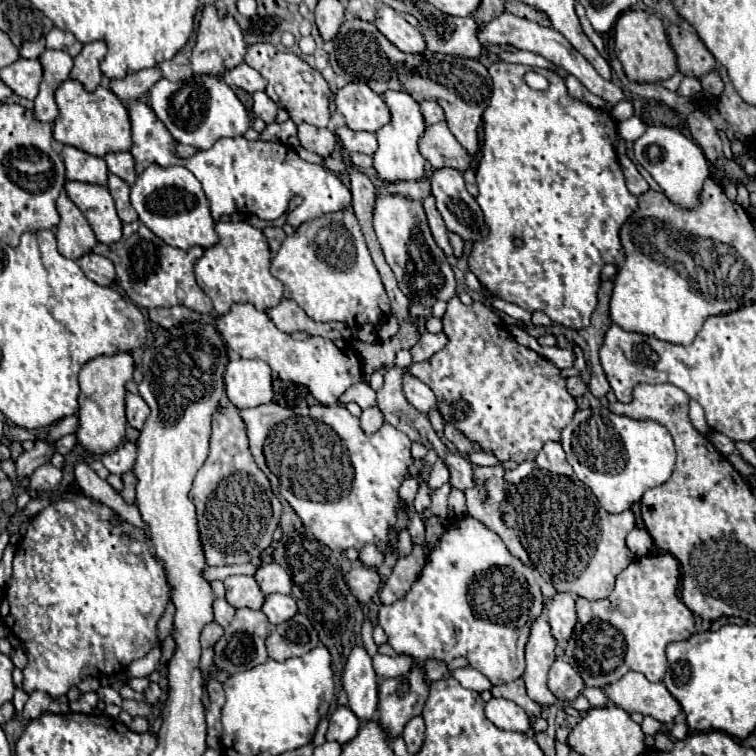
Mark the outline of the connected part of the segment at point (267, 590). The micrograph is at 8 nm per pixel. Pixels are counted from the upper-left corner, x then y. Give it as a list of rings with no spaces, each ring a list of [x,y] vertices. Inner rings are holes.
[[[262,564],[258,566],[254,580],[258,582],[260,590],[268,596],[268,594],[290,594],[290,574],[280,566],[280,564]]]

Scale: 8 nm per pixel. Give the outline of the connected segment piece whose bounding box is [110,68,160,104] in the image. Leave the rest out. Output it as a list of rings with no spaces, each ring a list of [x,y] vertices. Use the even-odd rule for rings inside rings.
[[[148,68],[148,70],[138,70],[134,74],[128,74],[124,80],[110,80],[110,90],[126,104],[130,100],[136,100],[160,80],[160,70],[158,68]],[[158,72],[158,78],[156,78]]]

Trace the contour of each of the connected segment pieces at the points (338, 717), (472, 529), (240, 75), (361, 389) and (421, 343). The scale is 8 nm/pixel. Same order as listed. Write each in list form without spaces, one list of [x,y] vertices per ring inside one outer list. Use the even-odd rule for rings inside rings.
[[[336,708],[330,714],[330,728],[326,732],[326,740],[338,742],[344,746],[358,734],[358,728],[360,728],[360,722],[350,712],[350,708]]]
[[[464,516],[448,526],[438,544],[430,550],[428,562],[422,566],[410,592],[406,592],[402,600],[380,608],[378,626],[386,632],[388,644],[396,650],[396,654],[412,656],[416,662],[424,662],[428,658],[442,662],[466,658],[470,668],[482,672],[496,686],[516,680],[524,674],[524,648],[518,648],[518,638],[522,630],[532,628],[532,624],[542,616],[542,610],[544,598],[538,586],[536,570],[512,556],[502,538],[486,524],[472,516]],[[492,566],[508,568],[510,572],[504,576],[476,576]]]
[[[240,64],[240,66],[236,66],[236,68],[230,68],[230,70],[226,70],[220,78],[222,78],[228,86],[232,86],[232,88],[242,88],[242,90],[246,90],[246,92],[250,92],[250,94],[266,88],[266,80],[264,80],[254,68],[250,68],[248,64]]]
[[[358,382],[358,384],[352,384],[342,396],[340,396],[340,404],[350,404],[350,402],[356,402],[362,410],[366,408],[372,408],[374,406],[374,396],[376,392],[366,384],[366,382]]]
[[[424,334],[414,346],[412,346],[412,362],[424,362],[428,360],[432,354],[436,354],[442,346],[446,344],[446,336],[440,334]]]

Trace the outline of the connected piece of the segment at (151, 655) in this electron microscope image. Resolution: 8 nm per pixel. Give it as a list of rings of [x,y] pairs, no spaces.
[[[154,646],[144,658],[140,660],[134,660],[130,666],[128,666],[128,672],[130,676],[150,676],[160,664],[160,646]]]

